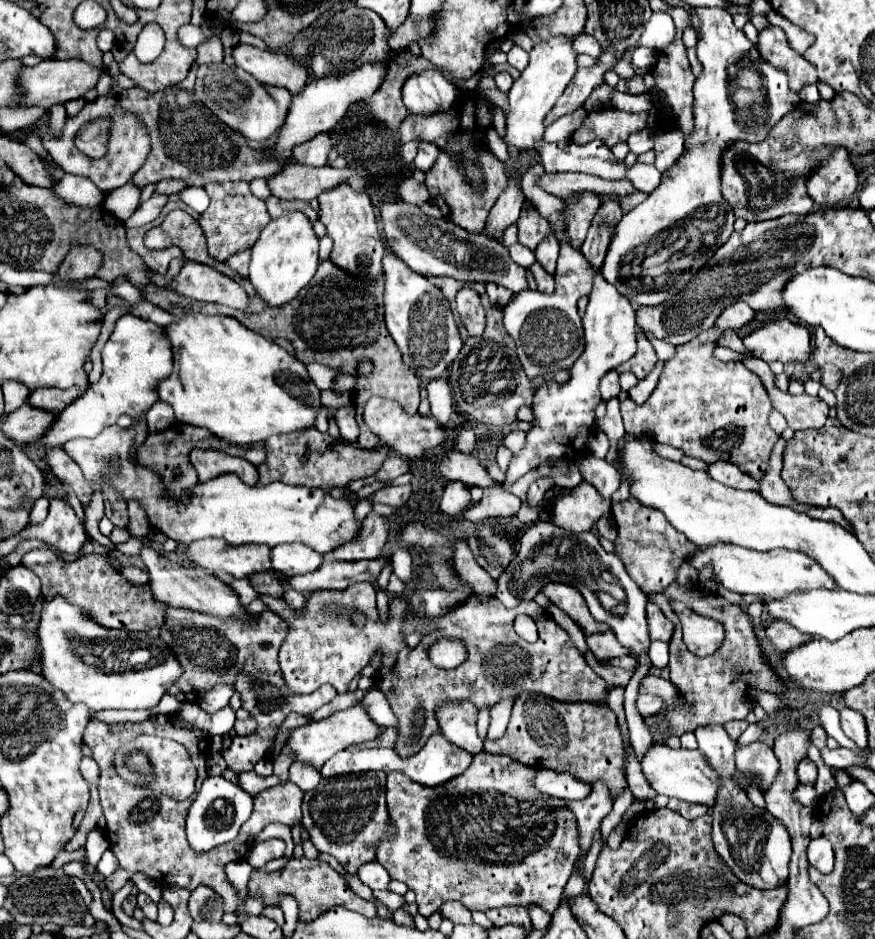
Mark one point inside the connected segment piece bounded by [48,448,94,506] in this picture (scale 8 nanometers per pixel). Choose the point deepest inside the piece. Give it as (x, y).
(62, 465)

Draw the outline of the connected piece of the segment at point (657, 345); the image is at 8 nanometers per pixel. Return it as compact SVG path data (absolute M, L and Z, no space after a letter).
M645 331L644 332L647 338L652 343L654 349L656 350L657 356L659 360L667 360L671 358L676 353L676 347L672 346L672 344L663 342L661 340L655 339L652 333Z

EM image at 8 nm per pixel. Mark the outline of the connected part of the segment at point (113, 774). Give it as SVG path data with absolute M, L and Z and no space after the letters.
M152 714L144 722L126 722L126 724L106 724L96 718L92 718L88 722L86 732L84 732L84 742L92 750L92 758L100 766L100 804L102 804L104 818L106 818L106 834L110 840L110 850L114 852L114 856L118 860L118 870L104 880L106 888L114 894L132 878L132 874L140 872L158 884L162 880L166 884L184 886L188 890L194 890L196 886L204 884L208 888L212 888L224 900L224 912L236 912L240 900L238 900L238 894L232 888L232 884L226 880L226 872L224 872L226 864L242 862L246 858L246 852L252 846L254 838L266 824L282 822L282 824L292 826L292 824L300 822L302 820L300 804L302 804L304 792L292 782L284 782L284 784L278 784L278 786L272 786L272 788L260 792L258 796L254 796L256 808L254 808L252 816L248 818L248 822L244 822L244 826L240 828L240 834L234 842L218 846L216 850L212 850L208 854L196 854L194 850L190 850L186 832L184 832L184 820L186 820L188 806L192 800L180 802L180 800L168 798L164 794L152 792L144 786L130 784L118 776L118 772L114 768L114 752L116 752L116 736L122 734L122 730L132 732L132 736L160 734L160 736L166 736L166 738L172 738L172 740L184 744L194 760L194 766L198 768L198 782L202 782L208 776L206 760L210 754L210 744L208 744L206 734L202 730L198 730L196 726L182 722L176 714L172 714L172 716Z

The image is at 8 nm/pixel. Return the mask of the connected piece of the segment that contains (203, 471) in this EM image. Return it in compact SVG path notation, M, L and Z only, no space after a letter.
M192 450L190 462L198 472L200 482L208 482L220 474L236 474L248 486L256 486L258 470L248 460L228 456L218 450Z

